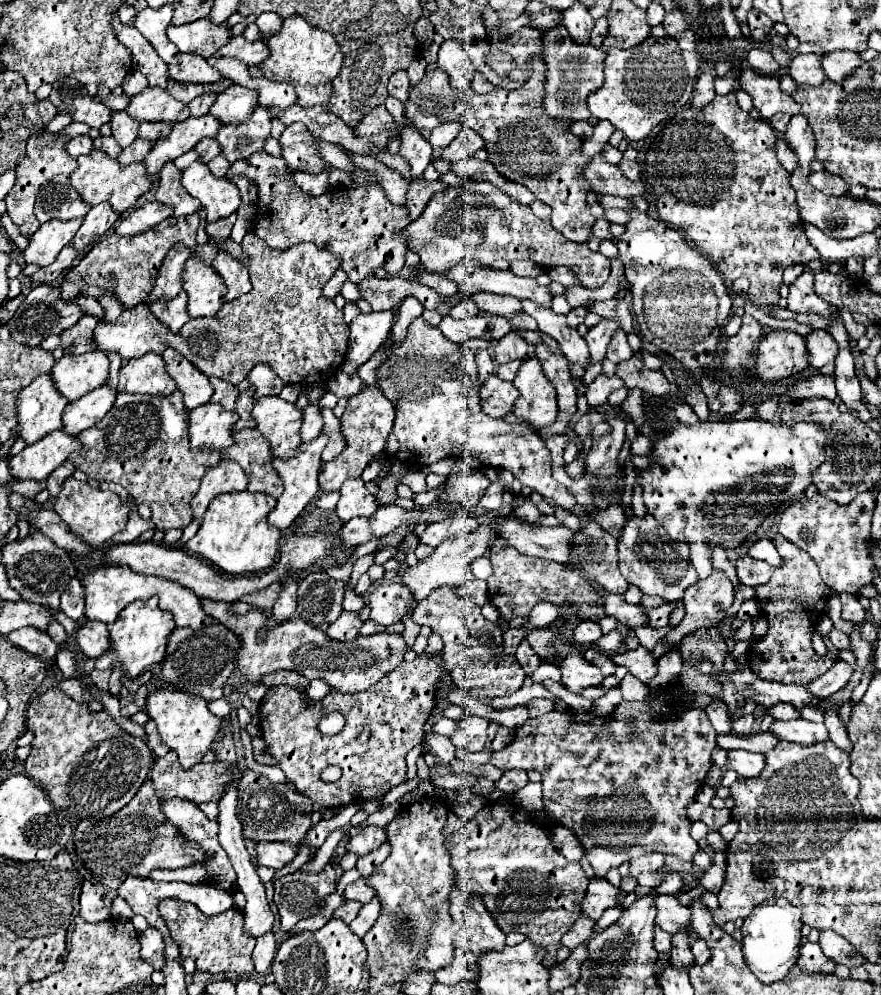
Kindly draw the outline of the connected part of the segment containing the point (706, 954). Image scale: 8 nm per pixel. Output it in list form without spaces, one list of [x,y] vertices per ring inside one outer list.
[[[699,938],[691,944],[691,950],[695,954],[695,964],[705,964],[709,958],[711,958],[711,952],[709,952],[709,946]]]

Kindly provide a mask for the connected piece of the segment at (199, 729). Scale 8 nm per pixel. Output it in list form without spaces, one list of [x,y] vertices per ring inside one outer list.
[[[157,690],[147,698],[145,706],[149,718],[157,724],[161,740],[179,754],[183,768],[191,768],[201,762],[201,758],[211,750],[211,744],[221,736],[223,720],[209,712],[207,700],[197,694],[183,694],[177,690]]]

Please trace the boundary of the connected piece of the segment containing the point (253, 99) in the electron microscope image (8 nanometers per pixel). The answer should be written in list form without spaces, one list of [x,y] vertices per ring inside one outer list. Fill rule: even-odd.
[[[229,86],[217,96],[213,104],[213,116],[219,118],[223,124],[239,124],[251,118],[253,110],[259,104],[259,92],[245,88],[245,86]]]

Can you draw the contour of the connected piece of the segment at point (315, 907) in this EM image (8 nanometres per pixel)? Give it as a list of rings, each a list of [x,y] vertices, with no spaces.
[[[327,864],[319,874],[305,874],[305,872],[293,872],[279,880],[275,880],[275,904],[281,916],[281,928],[289,932],[299,920],[315,916],[323,908],[323,900],[327,894],[335,892],[335,870],[331,864]]]

